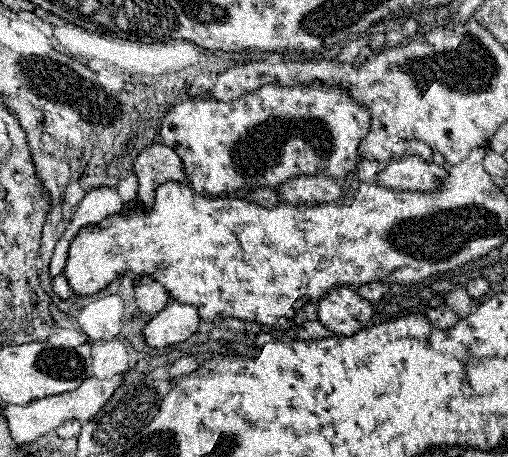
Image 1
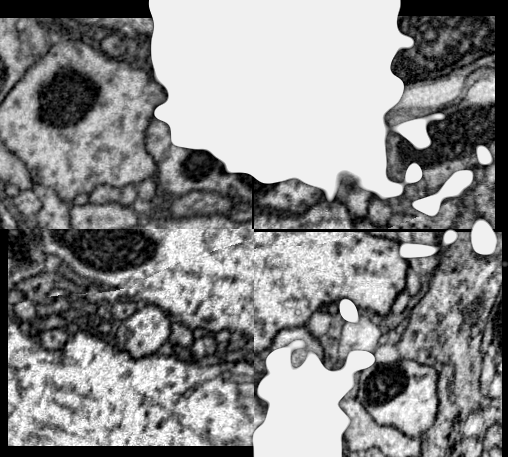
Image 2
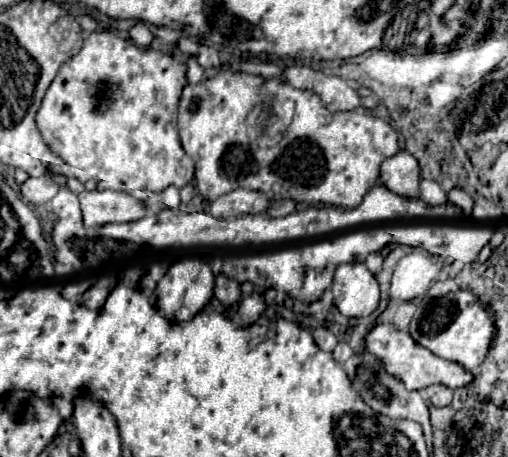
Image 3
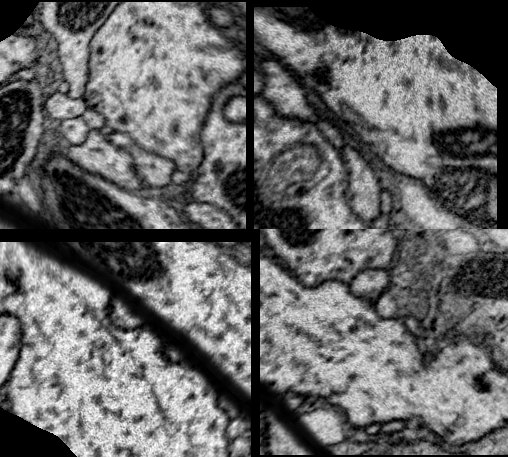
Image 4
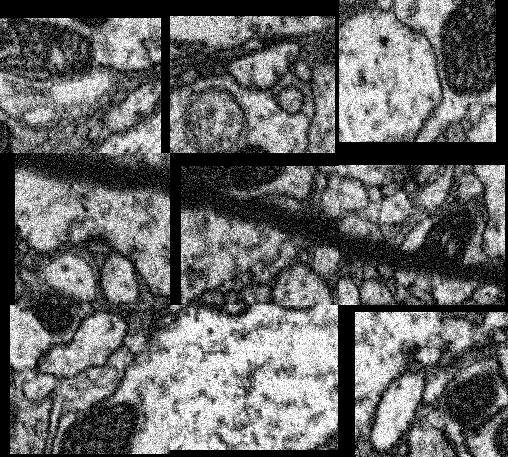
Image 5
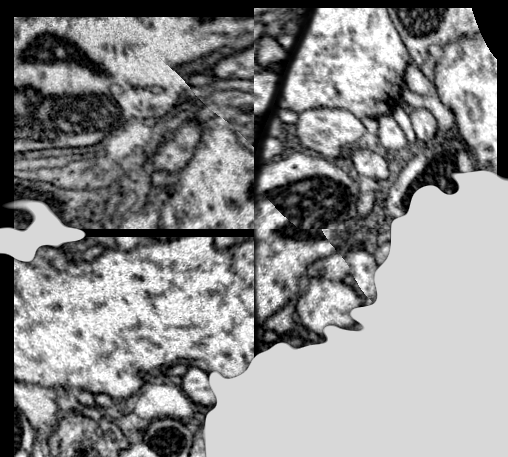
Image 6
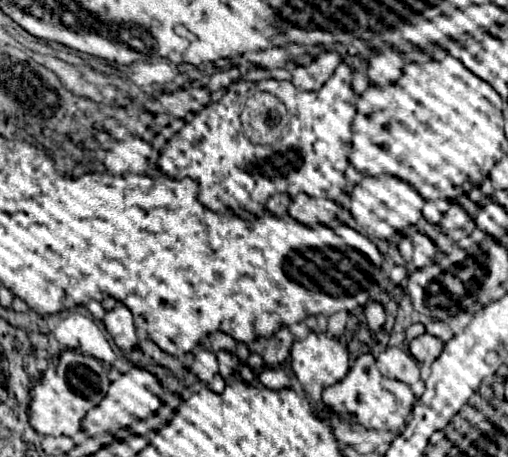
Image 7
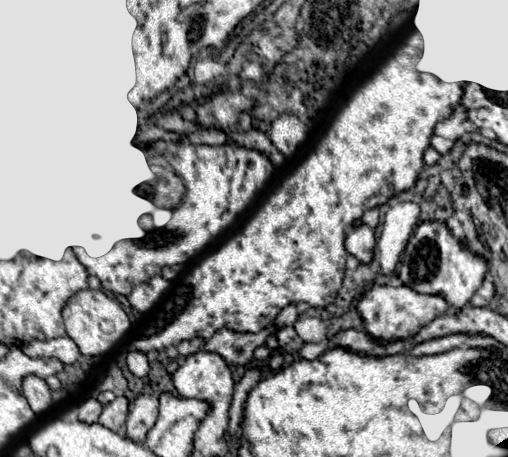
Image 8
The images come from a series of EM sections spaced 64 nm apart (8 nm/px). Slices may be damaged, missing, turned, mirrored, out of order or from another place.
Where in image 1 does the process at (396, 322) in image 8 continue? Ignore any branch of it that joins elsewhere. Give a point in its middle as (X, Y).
(43, 416)

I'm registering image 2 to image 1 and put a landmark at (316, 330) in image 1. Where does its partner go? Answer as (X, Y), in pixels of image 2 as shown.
(170, 348)

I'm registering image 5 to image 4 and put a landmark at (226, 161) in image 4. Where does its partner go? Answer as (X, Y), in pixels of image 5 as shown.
(277, 148)

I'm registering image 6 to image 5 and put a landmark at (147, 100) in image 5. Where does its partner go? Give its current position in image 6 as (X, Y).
(192, 134)

